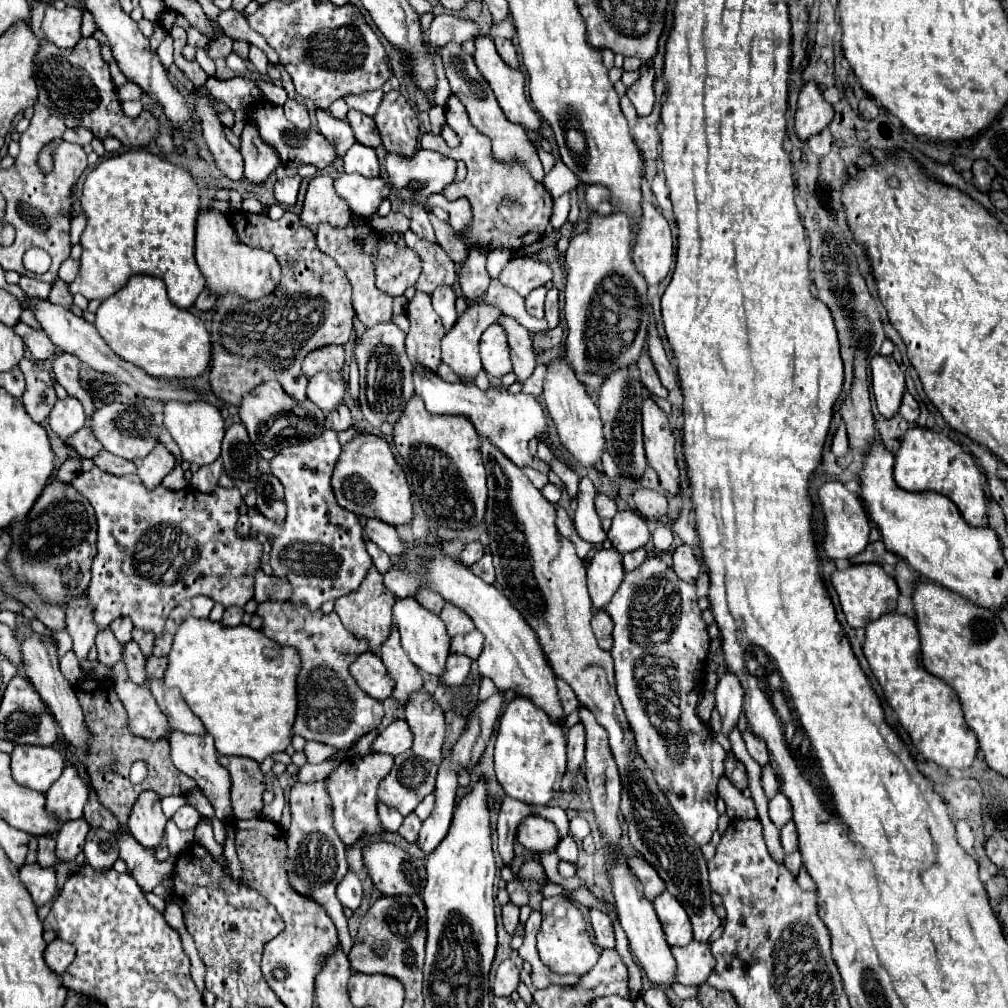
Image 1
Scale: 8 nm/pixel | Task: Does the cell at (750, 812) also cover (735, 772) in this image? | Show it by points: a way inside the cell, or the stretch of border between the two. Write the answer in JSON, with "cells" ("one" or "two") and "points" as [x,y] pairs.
{"cells":"two","points":[[725,775],[726,778],[732,784],[734,784],[736,788],[738,788],[738,790],[742,791]]}

